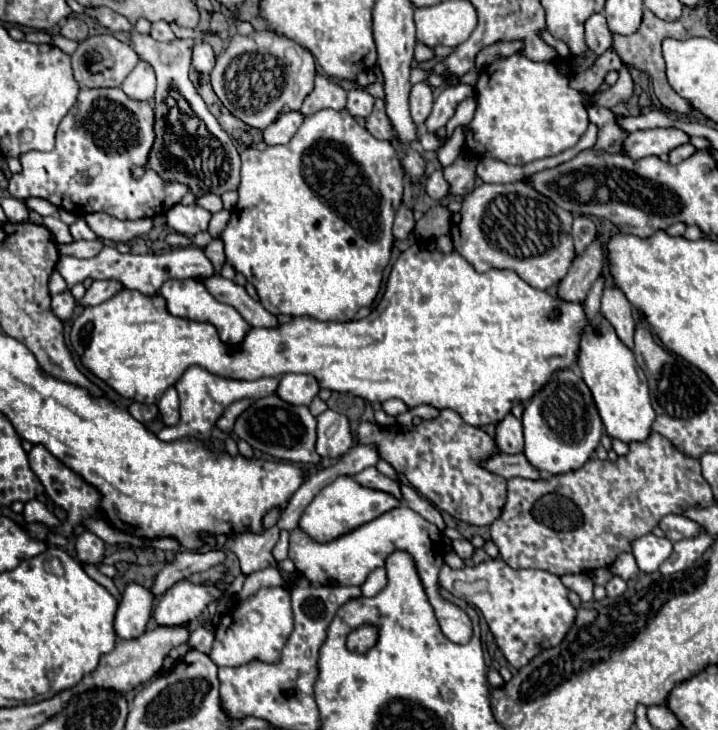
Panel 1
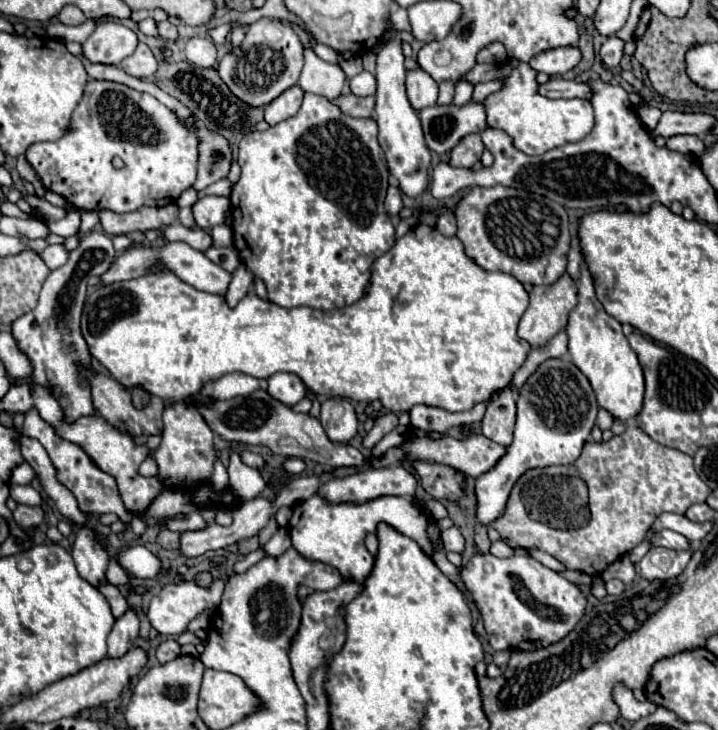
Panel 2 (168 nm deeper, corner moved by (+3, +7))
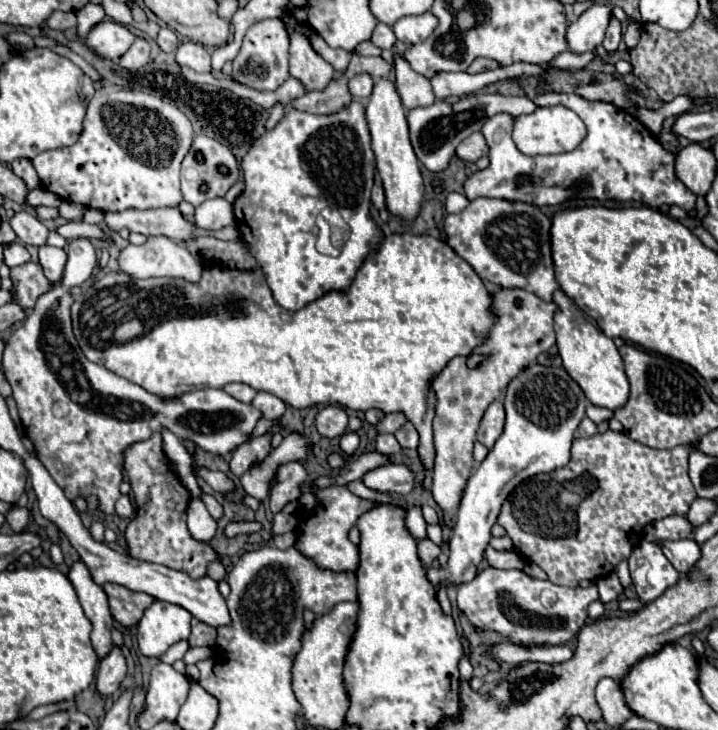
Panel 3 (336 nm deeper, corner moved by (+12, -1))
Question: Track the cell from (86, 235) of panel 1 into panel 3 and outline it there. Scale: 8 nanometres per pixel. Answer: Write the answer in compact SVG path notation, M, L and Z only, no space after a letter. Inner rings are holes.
M28 211L14 213L14 217L10 219L10 227L14 229L16 237L20 237L26 245L40 247L46 243L46 237L48 237L46 225Z

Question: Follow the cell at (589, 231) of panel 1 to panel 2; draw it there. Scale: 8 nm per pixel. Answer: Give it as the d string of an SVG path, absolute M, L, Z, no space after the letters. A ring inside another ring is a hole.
M577 237L571 239L567 273L575 281L577 299L579 299L575 309L569 313L569 323L567 323L571 361L589 379L589 383L597 395L599 407L607 409L615 419L631 421L641 411L641 405L643 405L643 393L645 393L643 371L637 361L637 355L633 353L633 349L627 343L627 337L621 331L621 323L617 319L609 317L607 311L603 309L603 305L595 297L593 279L589 275L583 255L581 255Z

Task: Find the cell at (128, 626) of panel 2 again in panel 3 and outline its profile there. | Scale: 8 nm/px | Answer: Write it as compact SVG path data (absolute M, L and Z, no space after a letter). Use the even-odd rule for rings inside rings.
M112 645L110 653L100 659L96 685L104 697L110 697L118 691L122 679L126 677L126 659L118 645Z

